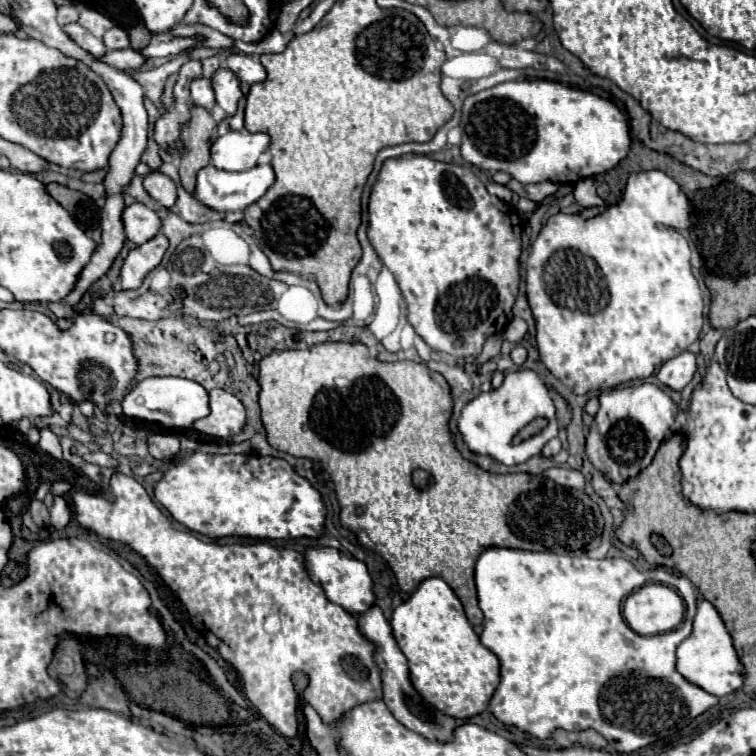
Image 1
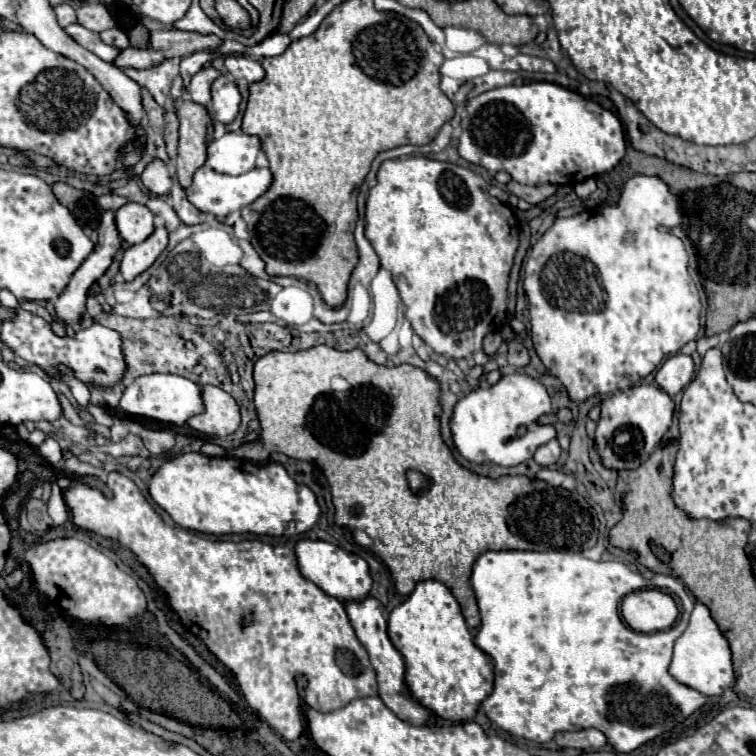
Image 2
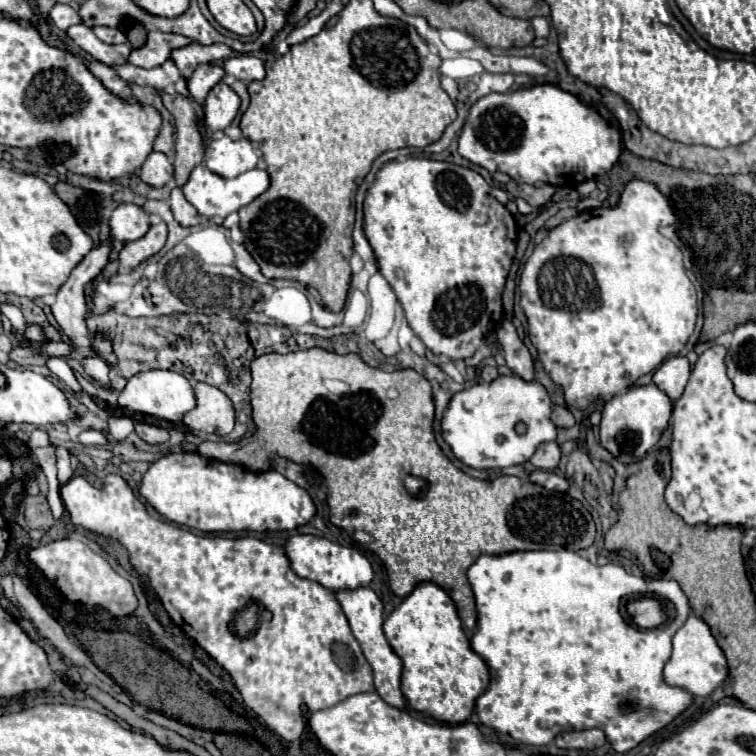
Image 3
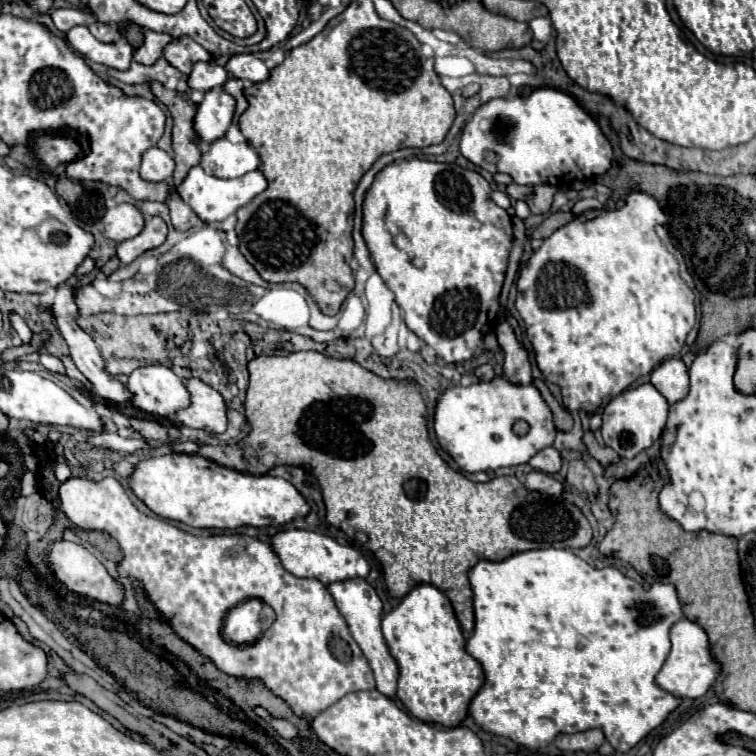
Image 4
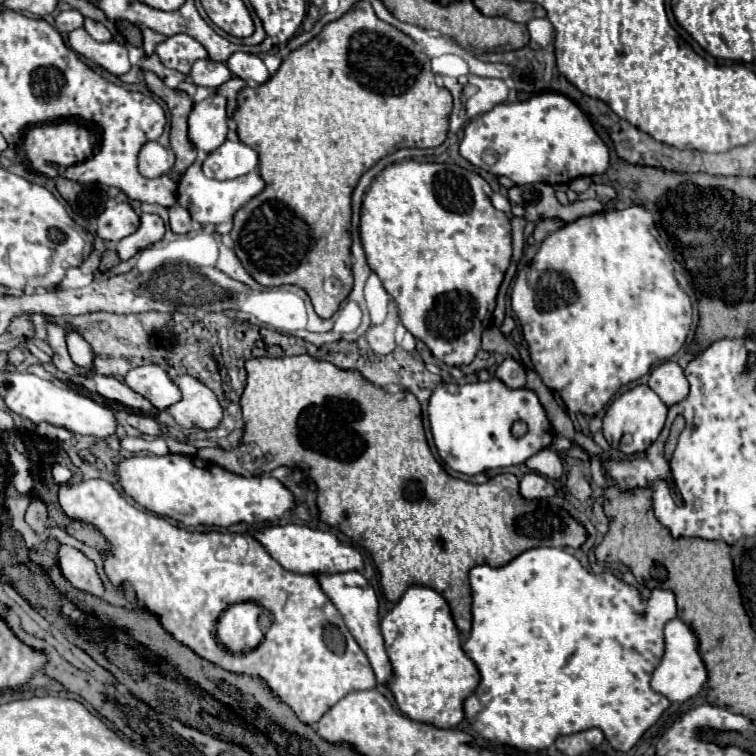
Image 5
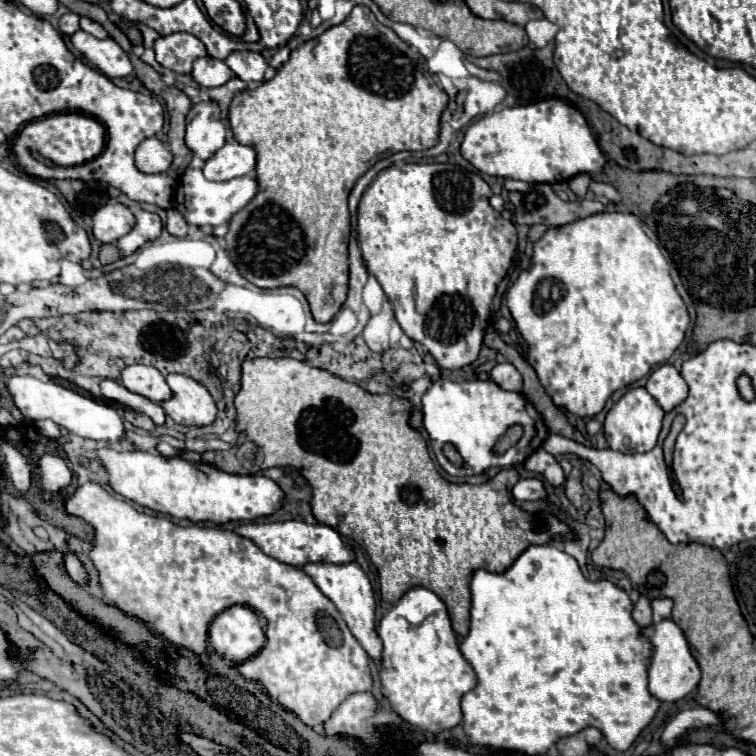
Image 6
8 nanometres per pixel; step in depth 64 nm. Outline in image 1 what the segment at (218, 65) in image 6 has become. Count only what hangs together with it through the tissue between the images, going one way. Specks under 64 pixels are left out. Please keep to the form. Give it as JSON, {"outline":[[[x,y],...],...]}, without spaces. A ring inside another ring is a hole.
{"outline":[[[196,78],[192,84],[190,84],[190,96],[192,96],[192,102],[200,108],[206,108],[206,110],[212,110],[216,106],[216,98],[214,98],[214,92],[212,92],[212,84],[208,78]]]}

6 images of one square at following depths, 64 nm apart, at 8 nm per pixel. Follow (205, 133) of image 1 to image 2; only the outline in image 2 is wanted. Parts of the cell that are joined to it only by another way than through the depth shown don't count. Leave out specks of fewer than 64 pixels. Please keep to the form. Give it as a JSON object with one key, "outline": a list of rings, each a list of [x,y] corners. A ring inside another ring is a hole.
{"outline":[[[176,100],[176,114],[180,120],[180,144],[176,158],[176,174],[182,188],[192,184],[194,172],[206,164],[208,126],[212,118],[208,110],[190,100]]]}

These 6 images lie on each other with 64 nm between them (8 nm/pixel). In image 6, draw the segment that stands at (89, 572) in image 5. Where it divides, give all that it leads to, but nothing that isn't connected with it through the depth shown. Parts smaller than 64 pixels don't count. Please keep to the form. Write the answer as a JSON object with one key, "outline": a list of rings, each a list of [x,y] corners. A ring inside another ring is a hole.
{"outline":[[[66,552],[66,554],[64,554],[64,568],[66,568],[68,576],[70,576],[78,586],[88,586],[88,582],[90,582],[88,570],[82,566],[80,558],[78,558],[74,552]]]}

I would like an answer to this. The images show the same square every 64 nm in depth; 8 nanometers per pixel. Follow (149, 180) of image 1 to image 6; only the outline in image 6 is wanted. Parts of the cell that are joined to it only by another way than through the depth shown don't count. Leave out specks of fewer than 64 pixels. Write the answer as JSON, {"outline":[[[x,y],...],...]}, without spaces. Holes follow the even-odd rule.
{"outline":[[[146,138],[136,150],[136,168],[144,174],[166,172],[172,164],[172,152],[158,138]]]}

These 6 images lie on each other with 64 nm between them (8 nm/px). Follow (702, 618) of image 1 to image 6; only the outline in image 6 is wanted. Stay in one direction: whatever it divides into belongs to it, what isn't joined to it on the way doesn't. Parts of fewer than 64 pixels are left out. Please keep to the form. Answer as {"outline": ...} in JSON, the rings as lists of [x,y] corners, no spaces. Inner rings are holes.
{"outline":[[[662,620],[656,626],[648,626],[644,634],[650,636],[654,644],[654,656],[648,668],[650,694],[662,702],[676,702],[688,696],[688,692],[694,692],[700,684],[702,674],[700,674],[700,666],[696,664],[696,658],[690,652],[690,644],[688,644],[688,638],[684,636],[684,630],[674,620]]]}

